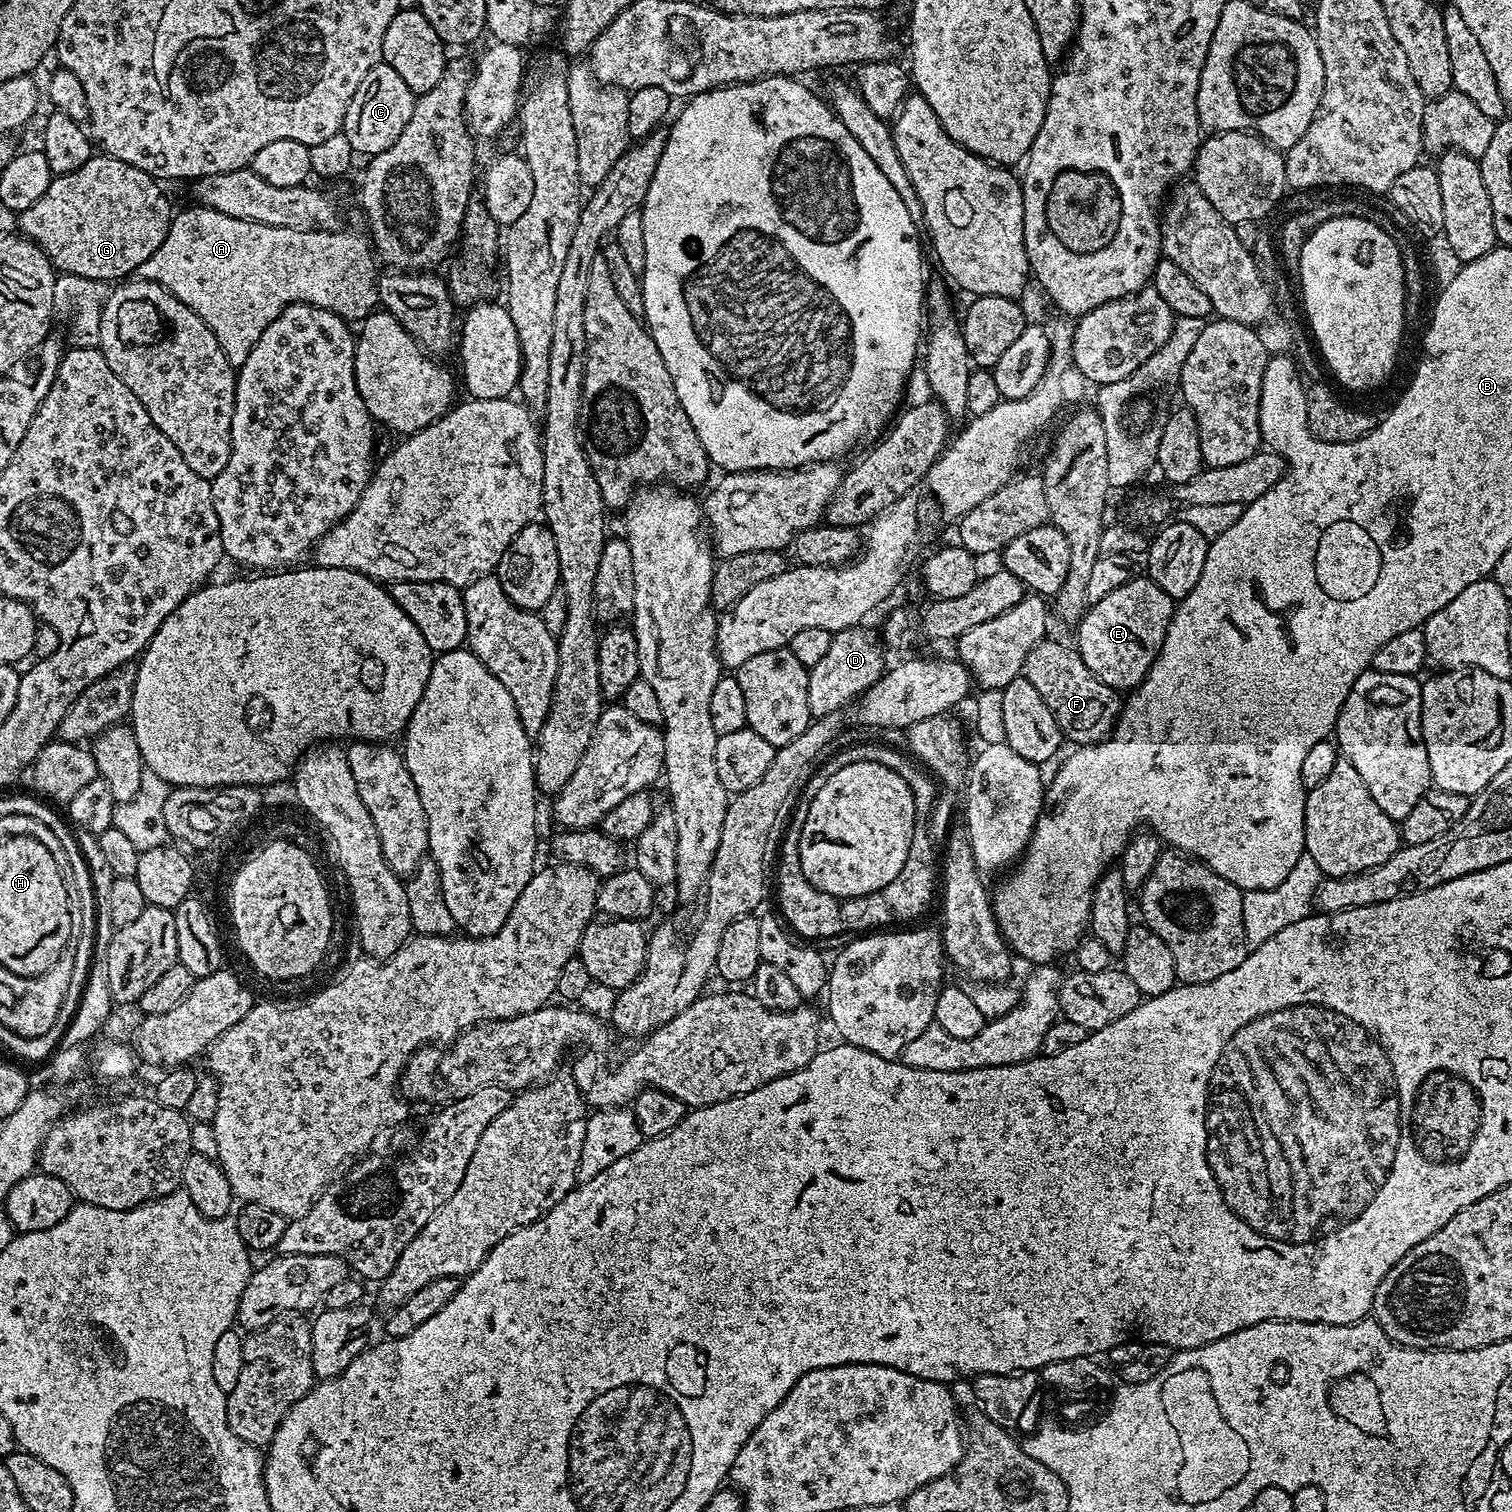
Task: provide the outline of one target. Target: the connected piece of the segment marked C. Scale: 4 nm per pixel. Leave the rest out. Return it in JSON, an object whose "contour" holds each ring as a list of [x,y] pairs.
{"contour":[[[381,62],[372,67],[367,72],[366,78],[362,78],[362,82],[358,82],[358,90],[354,90],[350,104],[346,106],[342,133],[353,153],[360,155],[361,152],[364,158],[371,158],[382,154],[382,150],[390,150],[390,146],[394,146],[394,142],[398,142],[398,134],[402,134],[406,122],[410,122],[410,114],[414,114],[416,98],[417,93],[412,92],[410,86],[406,86],[406,82],[402,82],[402,77],[394,71],[394,66]]]}

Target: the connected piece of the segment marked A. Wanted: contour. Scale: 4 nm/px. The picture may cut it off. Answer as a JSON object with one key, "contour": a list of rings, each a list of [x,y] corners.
{"contour":[[[195,207],[173,215],[166,238],[162,238],[162,246],[158,246],[158,250],[142,262],[138,276],[142,280],[158,282],[190,306],[190,310],[194,310],[194,314],[210,326],[214,338],[218,338],[222,354],[226,354],[234,366],[244,364],[246,358],[250,358],[250,350],[254,342],[262,338],[262,330],[266,330],[266,326],[270,326],[270,322],[274,322],[286,306],[313,304],[337,312],[349,322],[365,320],[377,307],[378,264],[369,245],[365,241],[364,245],[358,237],[337,230],[303,232],[300,229],[266,226],[242,218],[230,218],[213,208]]]}

